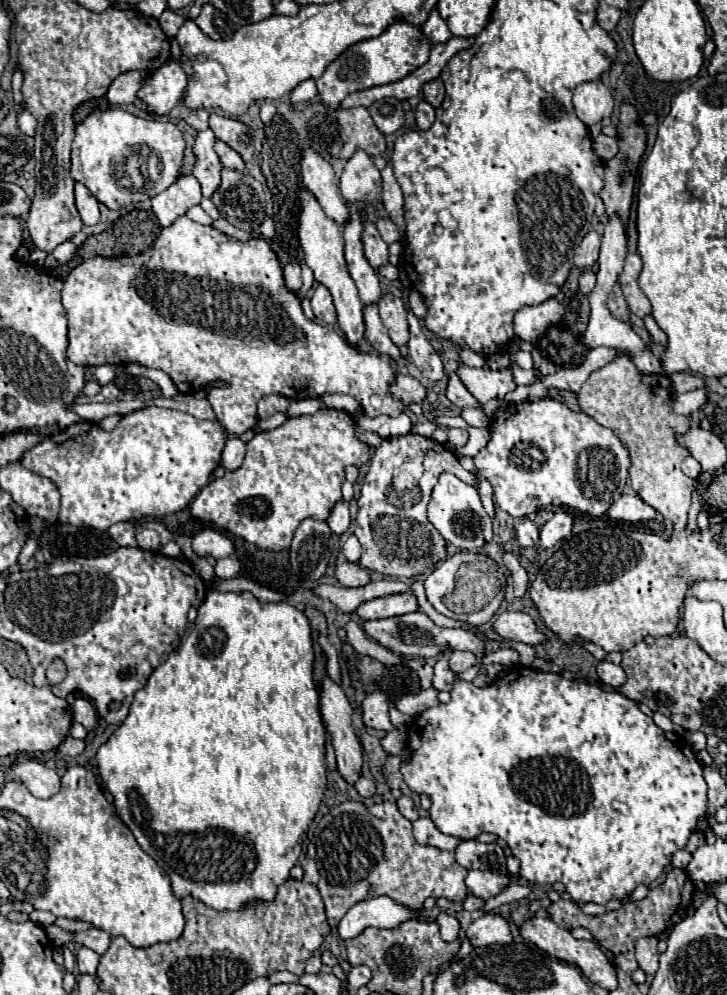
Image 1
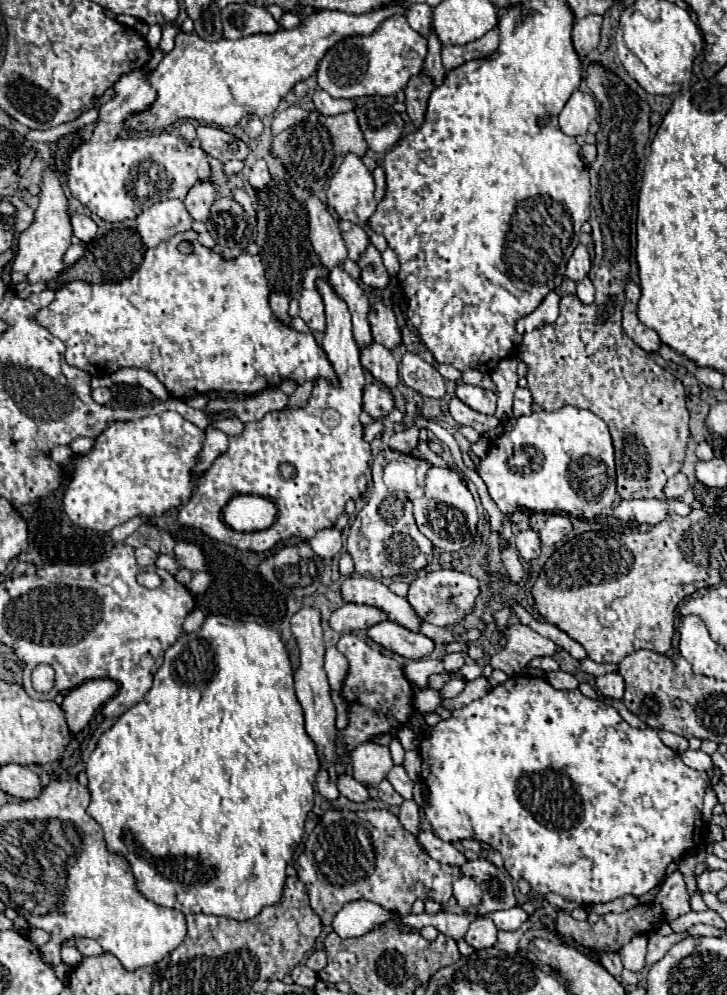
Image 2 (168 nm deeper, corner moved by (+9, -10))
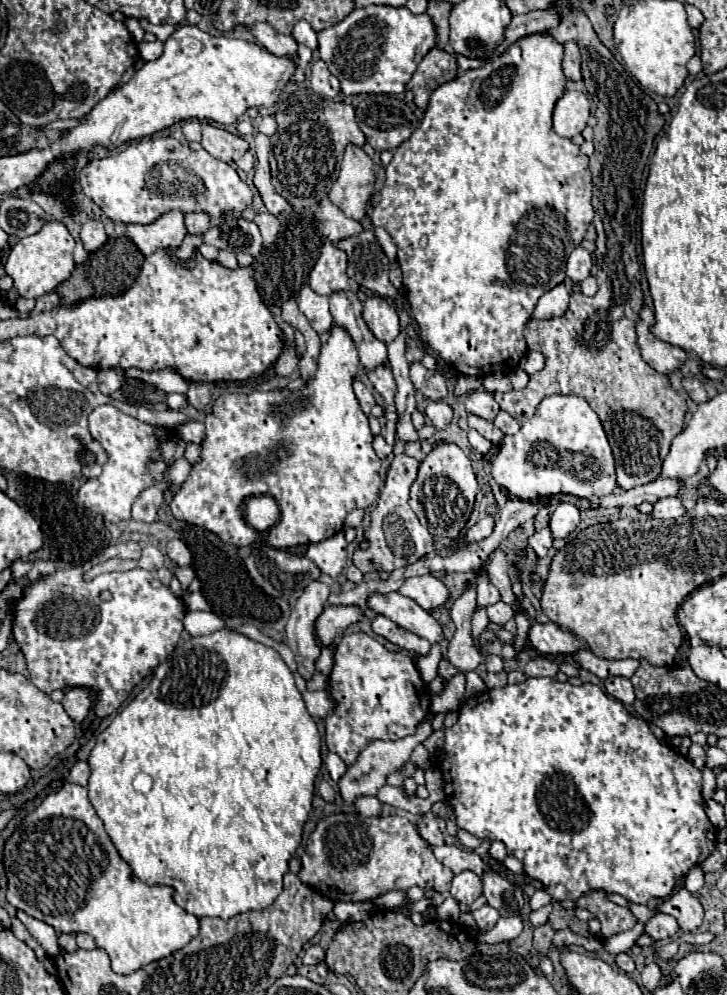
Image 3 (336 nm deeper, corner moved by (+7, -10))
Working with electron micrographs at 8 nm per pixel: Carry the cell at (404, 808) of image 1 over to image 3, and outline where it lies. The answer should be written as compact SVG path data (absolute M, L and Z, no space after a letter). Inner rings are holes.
M426 812L420 816L418 820L418 832L424 840L428 840L432 846L438 846L438 844L444 844L444 838L442 838L442 832L438 830L438 818L432 814L432 812Z

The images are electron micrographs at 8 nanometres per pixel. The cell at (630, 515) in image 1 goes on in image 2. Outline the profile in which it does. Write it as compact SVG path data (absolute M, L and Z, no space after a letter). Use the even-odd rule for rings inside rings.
M636 498L636 500L622 500L614 508L614 516L628 522L638 524L658 524L666 518L666 514L678 514L686 516L690 512L690 506L686 506L680 500L648 500L648 498Z

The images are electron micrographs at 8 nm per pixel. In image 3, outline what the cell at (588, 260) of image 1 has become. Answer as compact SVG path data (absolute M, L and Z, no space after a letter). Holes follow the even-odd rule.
M578 246L570 256L568 256L568 266L566 266L566 276L572 282L582 282L586 276L590 276L592 268L592 256L586 248Z

